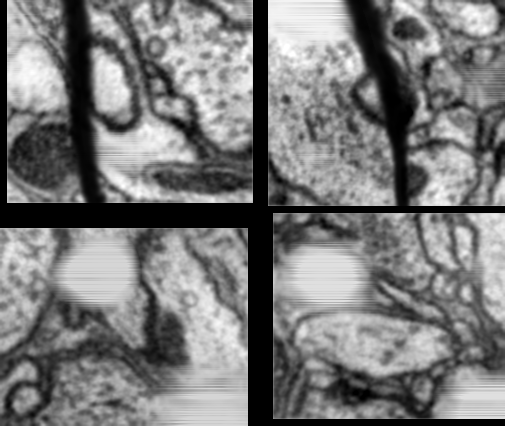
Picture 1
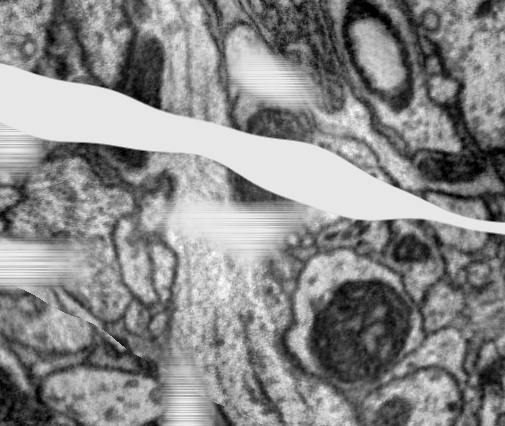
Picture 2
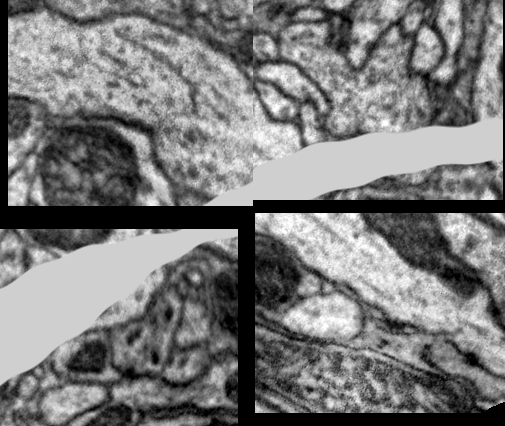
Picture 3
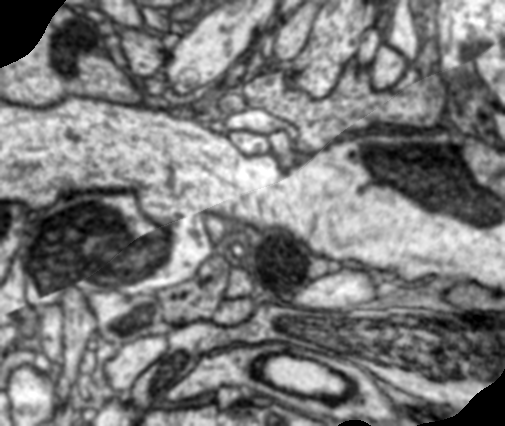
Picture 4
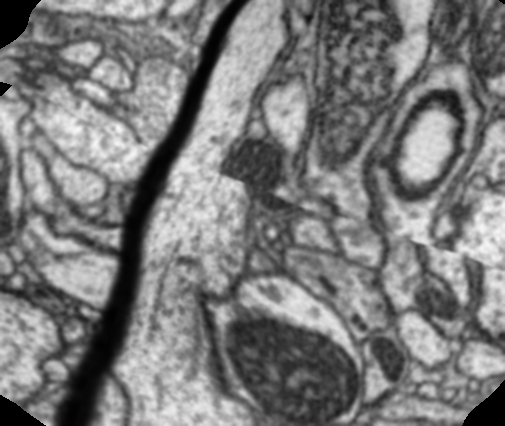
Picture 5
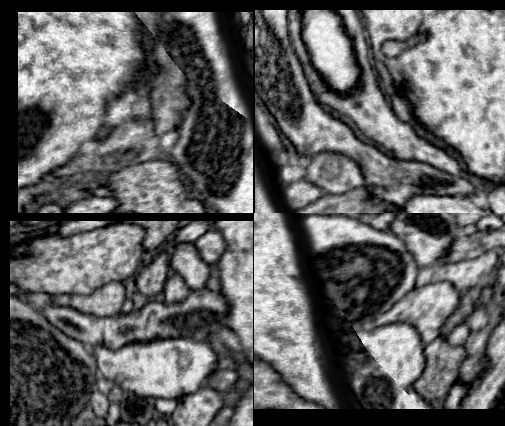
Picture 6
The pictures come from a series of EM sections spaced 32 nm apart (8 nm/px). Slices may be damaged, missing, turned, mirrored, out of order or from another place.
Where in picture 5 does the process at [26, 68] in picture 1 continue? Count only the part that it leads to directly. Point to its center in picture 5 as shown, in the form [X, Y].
[283, 109]

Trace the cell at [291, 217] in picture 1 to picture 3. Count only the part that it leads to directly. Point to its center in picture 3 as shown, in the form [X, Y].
[411, 19]

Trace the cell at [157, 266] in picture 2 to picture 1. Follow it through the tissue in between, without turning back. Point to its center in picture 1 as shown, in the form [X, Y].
[464, 237]

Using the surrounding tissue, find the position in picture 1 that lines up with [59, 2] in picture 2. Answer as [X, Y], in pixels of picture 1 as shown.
[65, 244]

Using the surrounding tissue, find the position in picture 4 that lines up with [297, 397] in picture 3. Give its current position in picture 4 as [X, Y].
[333, 352]

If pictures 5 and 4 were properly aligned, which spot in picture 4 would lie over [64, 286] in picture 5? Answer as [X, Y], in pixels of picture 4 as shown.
[201, 31]

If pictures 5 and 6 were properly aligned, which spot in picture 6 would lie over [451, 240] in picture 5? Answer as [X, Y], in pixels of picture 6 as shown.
[420, 117]

